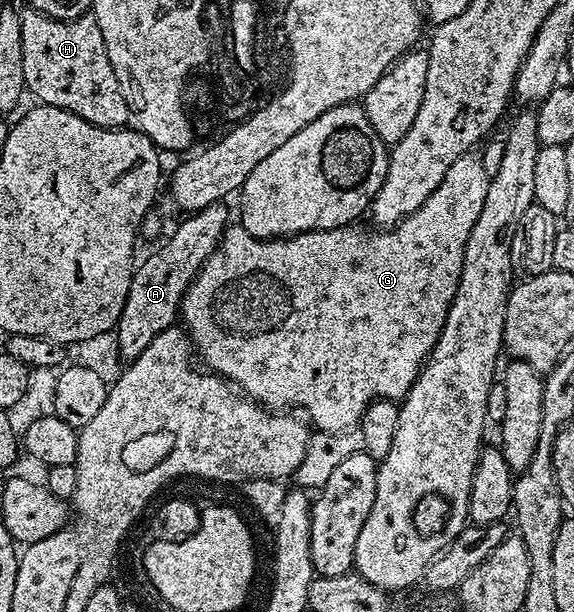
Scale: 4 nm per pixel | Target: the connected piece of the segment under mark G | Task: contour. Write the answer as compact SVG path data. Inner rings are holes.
M473 149L462 153L462 157L458 157L458 161L450 165L450 169L446 169L442 185L438 185L438 189L434 189L434 193L426 197L426 201L419 209L410 213L396 226L387 229L371 231L368 227L360 227L361 225L349 225L335 227L329 231L303 231L301 235L278 239L259 239L250 234L243 225L229 226L216 254L209 257L203 269L197 273L196 280L190 285L183 301L180 302L179 318L182 320L183 330L187 331L192 341L195 354L199 358L200 355L204 358L203 366L209 372L231 381L247 398L259 403L261 407L269 409L301 407L305 411L303 414L307 422L316 431L342 433L359 428L362 413L366 413L366 409L376 399L403 400L420 375L420 368L431 355L444 328L446 313L454 301L454 293L460 284L466 241L470 241L474 221L478 221L478 213L482 213L489 178L486 169L482 169L479 150Z

